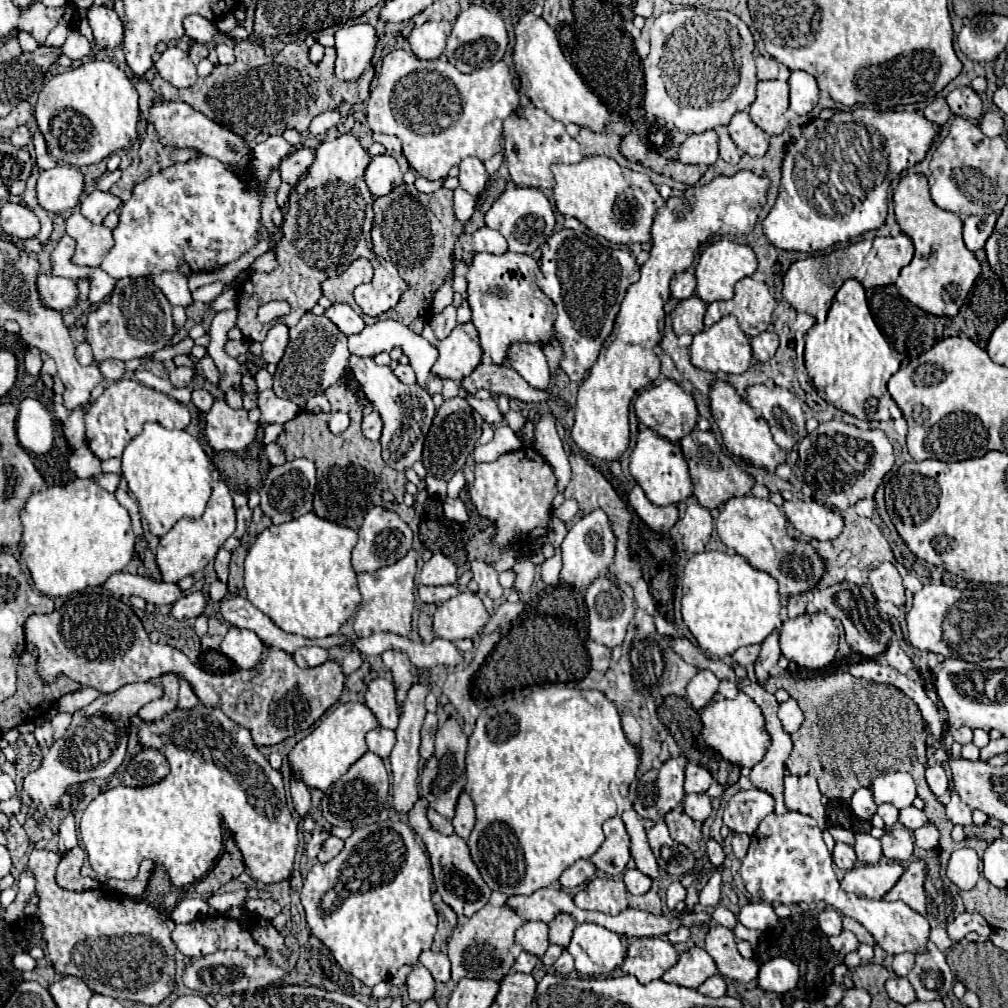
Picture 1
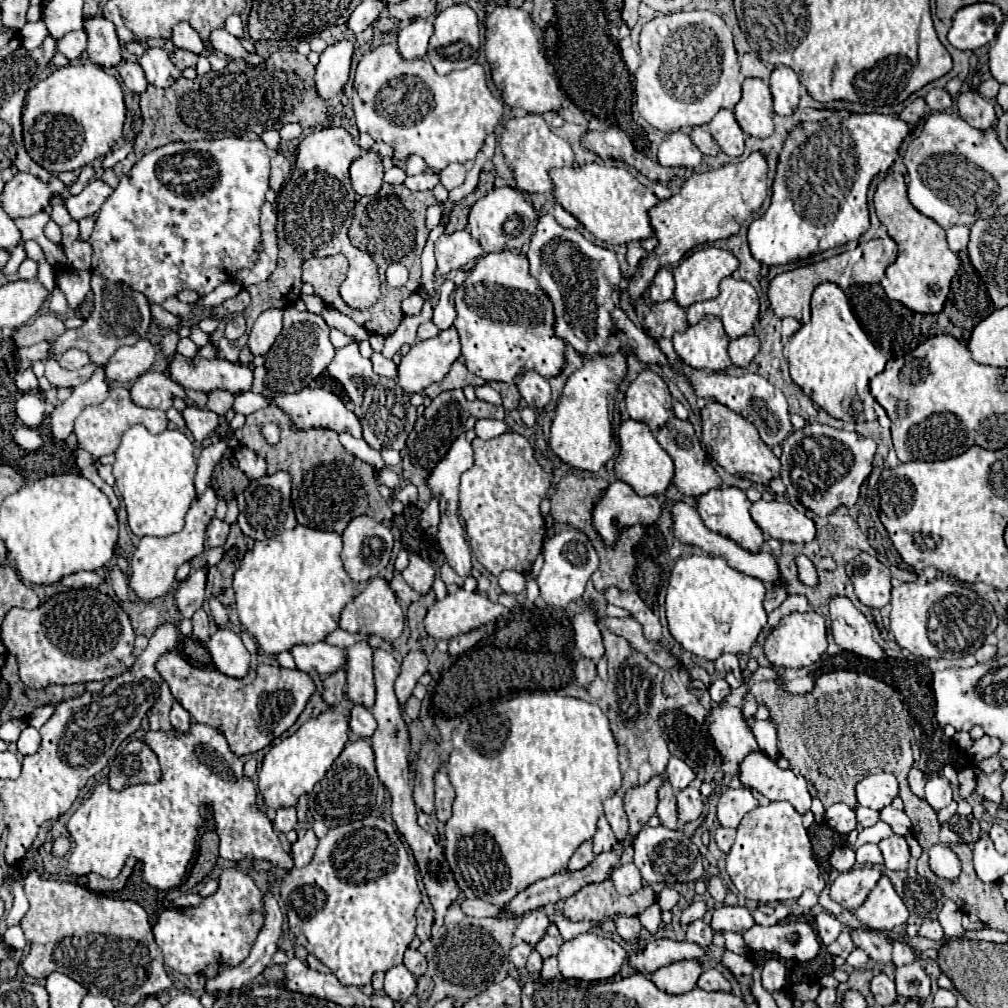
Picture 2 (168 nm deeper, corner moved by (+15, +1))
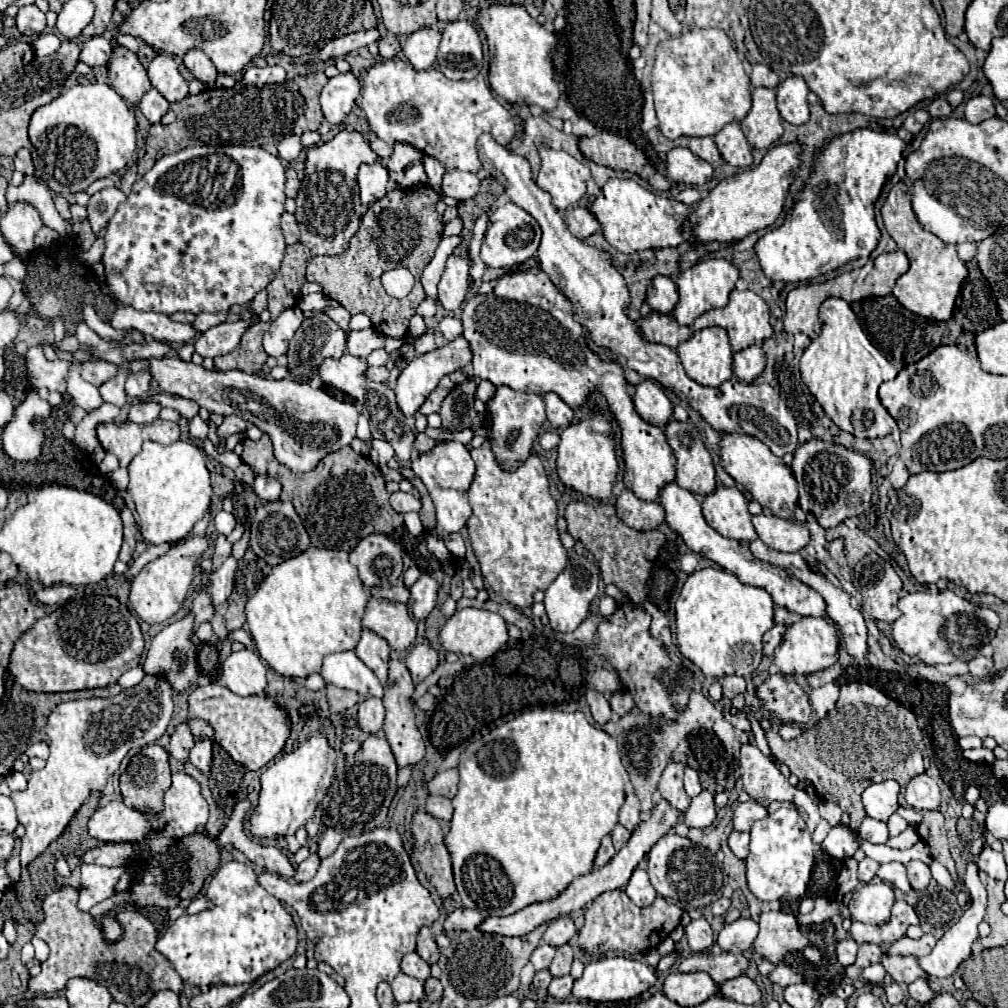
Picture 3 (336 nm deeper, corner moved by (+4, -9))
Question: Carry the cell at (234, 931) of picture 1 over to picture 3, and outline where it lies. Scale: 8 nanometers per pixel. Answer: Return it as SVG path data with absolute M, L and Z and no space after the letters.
M222 864L212 876L206 896L216 904L214 910L180 916L156 942L158 952L172 962L184 982L203 989L212 984L254 982L294 954L298 938L292 916L278 898L258 884L250 866Z

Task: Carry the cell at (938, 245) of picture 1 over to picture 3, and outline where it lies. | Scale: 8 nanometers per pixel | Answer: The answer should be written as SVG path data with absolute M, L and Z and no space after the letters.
M898 182L890 190L882 206L882 220L884 220L888 234L896 240L898 248L902 248L910 260L910 270L896 280L892 294L898 298L898 302L906 310L918 316L924 316L930 320L950 320L956 296L960 292L964 278L968 276L968 270L964 262L958 258L954 244L946 244L938 236L922 228L922 224L918 222L912 210L910 200L912 200L912 194L908 186L904 182Z

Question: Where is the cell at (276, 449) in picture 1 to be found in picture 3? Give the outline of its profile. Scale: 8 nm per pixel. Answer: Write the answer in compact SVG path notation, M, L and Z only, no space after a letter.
M256 476L256 480L254 480L254 492L262 500L278 500L280 488L282 488L280 482L276 478L270 478L270 476Z

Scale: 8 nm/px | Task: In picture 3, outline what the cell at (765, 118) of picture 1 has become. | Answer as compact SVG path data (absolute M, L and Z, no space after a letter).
M770 88L752 90L752 110L740 122L748 142L754 148L770 148L780 140L784 128L776 108L776 92Z

